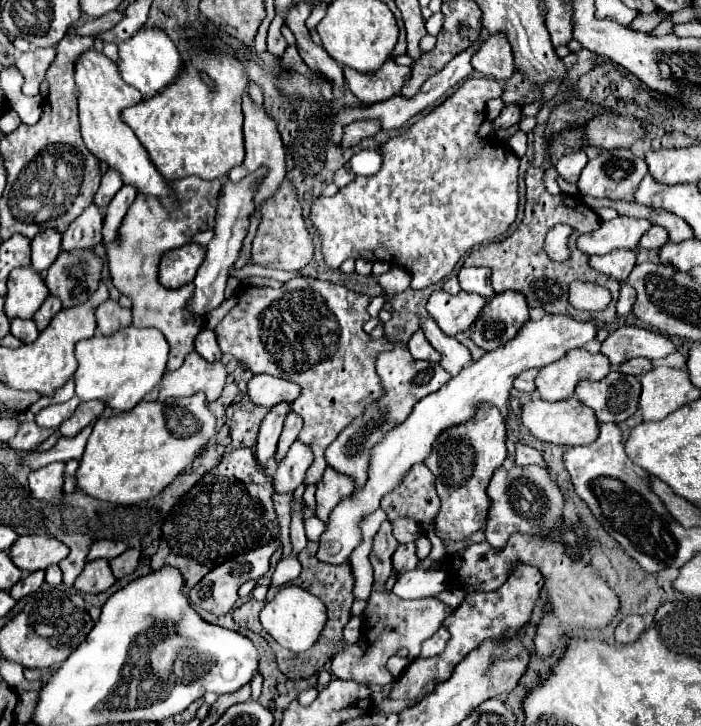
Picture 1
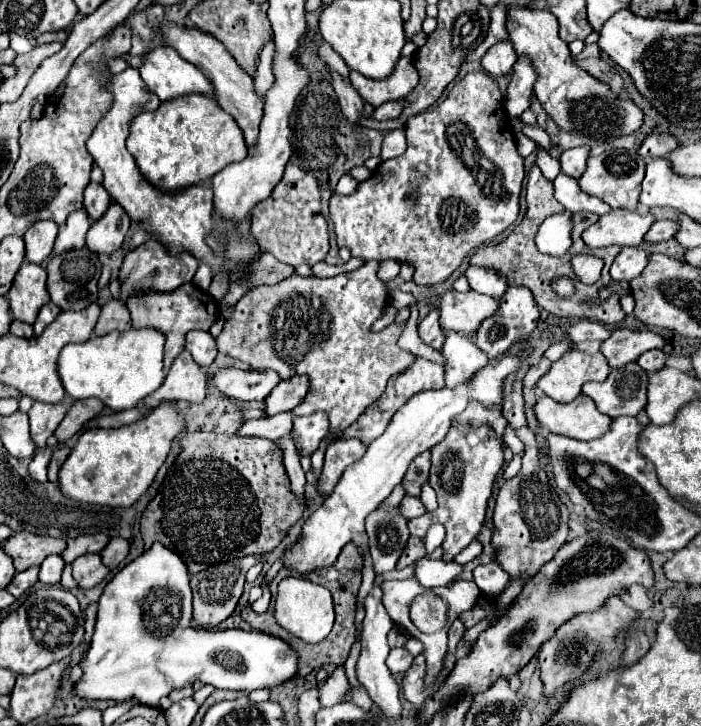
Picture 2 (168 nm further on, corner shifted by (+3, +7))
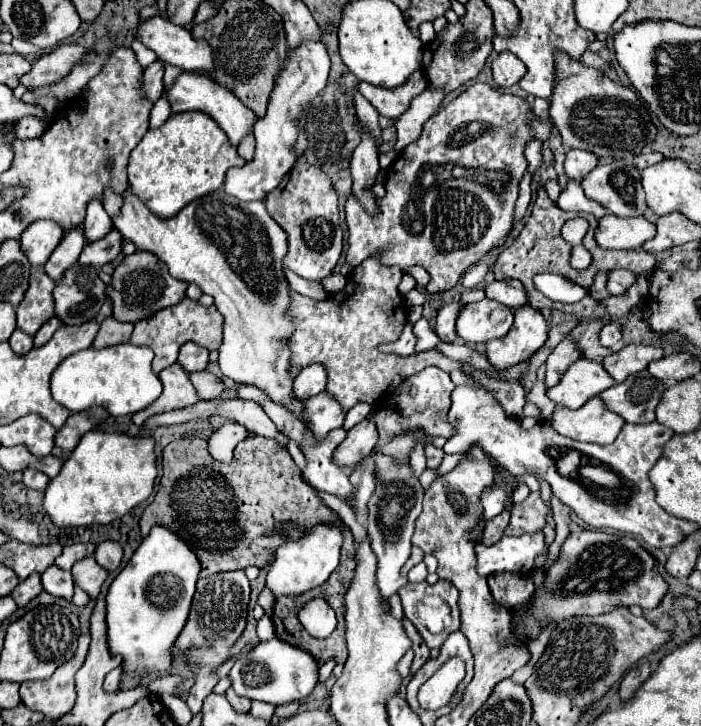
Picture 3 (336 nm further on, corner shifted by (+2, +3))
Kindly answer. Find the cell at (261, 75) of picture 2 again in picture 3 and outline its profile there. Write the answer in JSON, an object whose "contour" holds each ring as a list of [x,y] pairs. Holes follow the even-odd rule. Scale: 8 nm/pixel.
{"contour":[[[246,135],[246,137],[240,141],[238,153],[240,153],[246,161],[252,159],[252,153],[254,153],[254,137],[252,137],[252,135]]]}

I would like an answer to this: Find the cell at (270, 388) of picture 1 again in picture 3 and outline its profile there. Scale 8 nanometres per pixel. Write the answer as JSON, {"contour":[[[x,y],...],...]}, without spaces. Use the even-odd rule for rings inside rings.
{"contour":[[[210,371],[190,373],[190,381],[196,387],[200,399],[218,399],[226,391],[226,385],[222,383],[222,379],[218,379]]]}

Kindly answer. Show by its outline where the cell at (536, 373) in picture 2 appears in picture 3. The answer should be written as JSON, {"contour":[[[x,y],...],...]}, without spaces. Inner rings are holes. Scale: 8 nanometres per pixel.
{"contour":[[[564,339],[562,343],[556,345],[556,349],[550,353],[548,361],[546,361],[546,377],[544,377],[544,383],[546,387],[552,387],[560,381],[562,373],[580,357],[580,351],[576,349],[574,341],[570,339]]]}

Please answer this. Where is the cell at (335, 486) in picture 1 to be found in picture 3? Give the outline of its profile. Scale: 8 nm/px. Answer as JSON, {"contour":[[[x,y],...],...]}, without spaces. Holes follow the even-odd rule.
{"contour":[[[364,419],[354,429],[348,431],[346,439],[340,443],[340,447],[336,447],[332,461],[340,467],[352,467],[362,459],[366,459],[376,447],[376,443],[378,443],[376,425]]]}

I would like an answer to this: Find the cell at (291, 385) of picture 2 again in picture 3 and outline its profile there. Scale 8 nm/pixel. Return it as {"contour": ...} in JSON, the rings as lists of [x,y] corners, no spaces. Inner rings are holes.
{"contour":[[[308,365],[304,367],[298,377],[292,383],[292,393],[296,399],[308,399],[320,391],[324,391],[326,385],[326,371],[322,365]]]}

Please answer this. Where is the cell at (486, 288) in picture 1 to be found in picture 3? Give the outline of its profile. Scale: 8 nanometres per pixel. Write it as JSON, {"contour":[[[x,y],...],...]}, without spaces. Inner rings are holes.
{"contour":[[[506,279],[506,281],[492,281],[484,287],[484,293],[488,299],[494,299],[510,309],[526,305],[526,291],[516,279]]]}

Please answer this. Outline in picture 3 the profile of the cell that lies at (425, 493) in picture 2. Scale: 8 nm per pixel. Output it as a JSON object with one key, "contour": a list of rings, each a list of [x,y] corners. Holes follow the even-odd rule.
{"contour":[[[463,453],[446,454],[442,463],[437,468],[438,475],[441,476],[450,472],[463,458],[465,458]]]}

